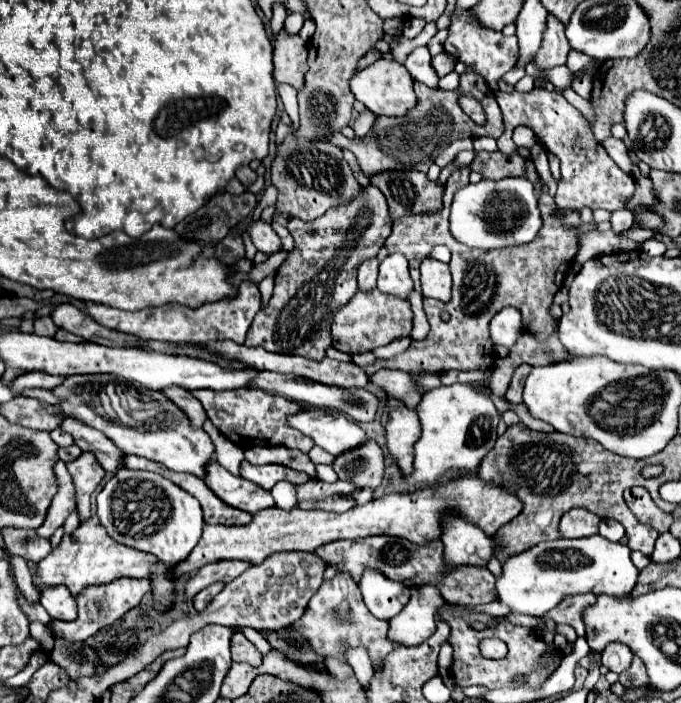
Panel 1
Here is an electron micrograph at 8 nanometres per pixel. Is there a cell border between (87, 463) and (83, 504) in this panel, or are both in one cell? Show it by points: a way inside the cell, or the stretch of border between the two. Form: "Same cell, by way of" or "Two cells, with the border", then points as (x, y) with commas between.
Same cell, by way of (81, 498)

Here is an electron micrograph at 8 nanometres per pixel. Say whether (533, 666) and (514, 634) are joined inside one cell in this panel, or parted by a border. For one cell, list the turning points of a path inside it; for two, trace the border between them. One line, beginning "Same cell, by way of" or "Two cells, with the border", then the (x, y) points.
Same cell, by way of (527, 649)

